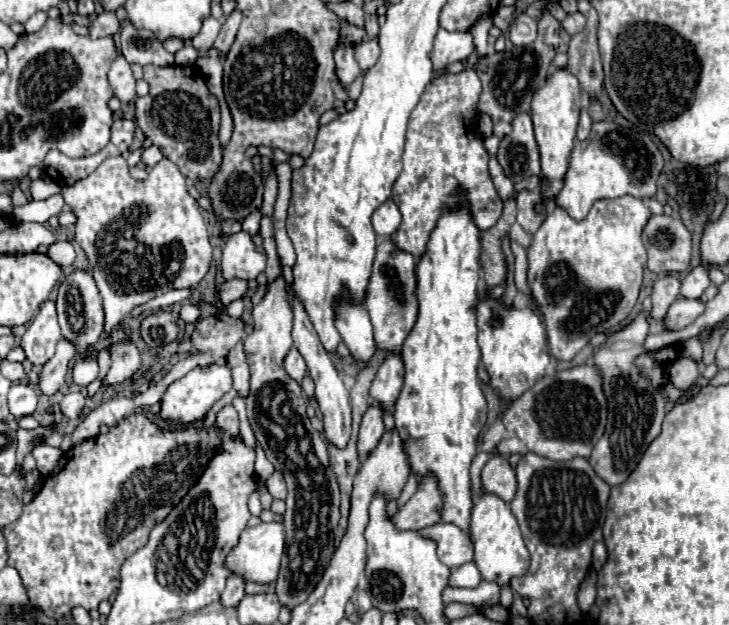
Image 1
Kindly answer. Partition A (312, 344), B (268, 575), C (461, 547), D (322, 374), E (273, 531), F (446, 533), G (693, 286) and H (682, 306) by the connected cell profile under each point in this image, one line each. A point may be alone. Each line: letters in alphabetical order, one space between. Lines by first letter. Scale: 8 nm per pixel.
A D
B E
C F
G
H

